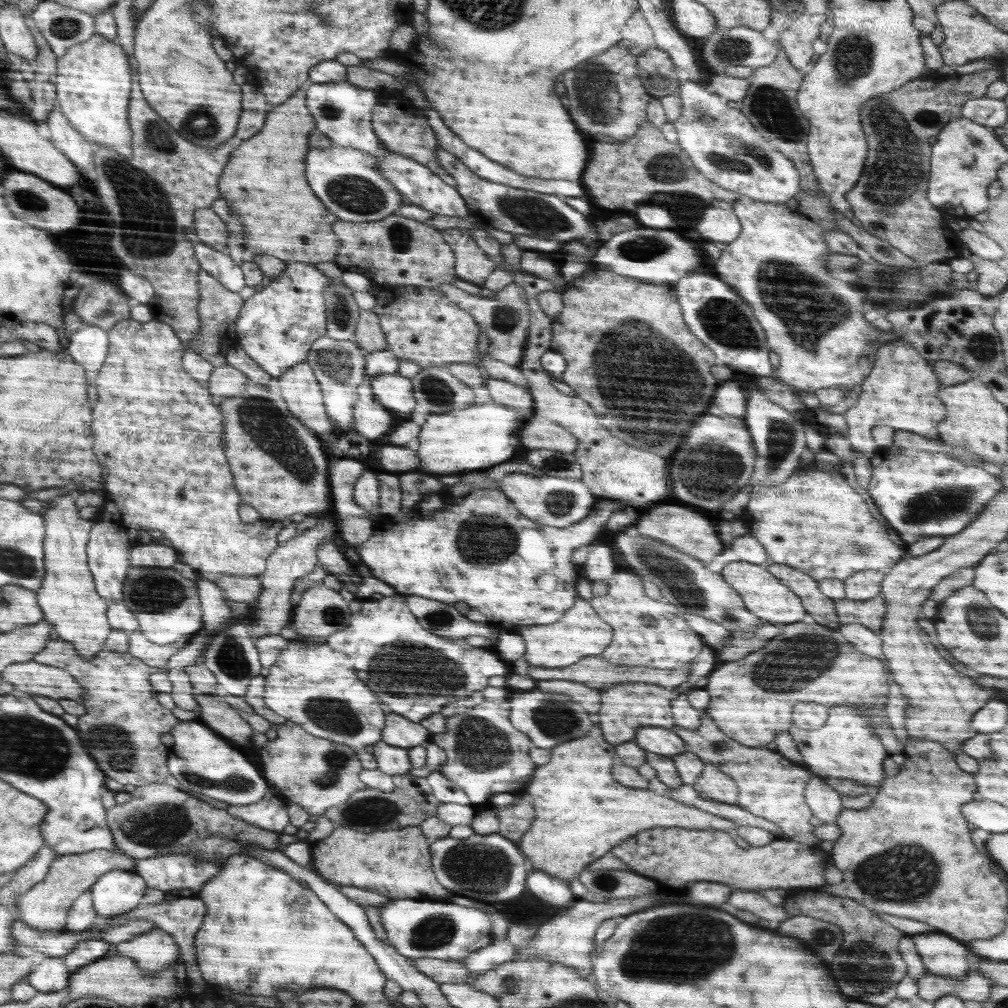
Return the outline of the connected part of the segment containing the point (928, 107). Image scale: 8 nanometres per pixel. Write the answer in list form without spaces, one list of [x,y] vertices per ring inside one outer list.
[[[972,73],[955,78],[935,75],[917,78],[888,94],[868,100],[860,114],[862,128],[868,140],[868,156],[860,182],[856,182],[856,188],[847,192],[845,199],[850,203],[854,216],[862,223],[865,232],[885,240],[918,264],[947,263],[959,257],[963,249],[957,234],[946,224],[944,214],[927,197],[931,177],[931,145],[945,124],[961,117],[962,105],[973,98],[984,96],[990,84],[992,82],[974,82]]]

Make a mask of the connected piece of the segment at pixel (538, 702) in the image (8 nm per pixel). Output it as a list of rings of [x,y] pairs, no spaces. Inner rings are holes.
[[[528,690],[520,692],[510,700],[510,722],[538,746],[538,748],[554,748],[556,744],[564,744],[568,740],[586,736],[590,728],[598,722],[596,714],[588,714],[578,702],[570,700],[566,694],[556,692],[540,692]]]

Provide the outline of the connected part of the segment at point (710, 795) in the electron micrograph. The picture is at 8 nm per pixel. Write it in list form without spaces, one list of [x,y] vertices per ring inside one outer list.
[[[705,764],[702,774],[693,784],[694,790],[702,798],[734,805],[739,795],[737,784],[732,777],[718,770],[719,768],[714,764]]]

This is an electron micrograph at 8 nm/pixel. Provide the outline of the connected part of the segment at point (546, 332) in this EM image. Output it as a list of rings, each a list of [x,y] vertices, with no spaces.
[[[523,270],[515,274],[513,282],[524,288],[529,304],[531,316],[529,337],[522,361],[518,366],[525,378],[528,378],[530,392],[534,396],[535,414],[568,428],[570,434],[574,434],[578,438],[580,444],[576,447],[574,456],[581,466],[581,479],[597,499],[619,500],[624,505],[640,511],[659,504],[660,500],[664,500],[666,494],[671,494],[670,486],[668,486],[669,460],[658,454],[644,452],[628,443],[624,444],[623,440],[610,436],[610,432],[604,426],[600,426],[594,410],[584,400],[580,400],[576,396],[564,396],[562,392],[558,392],[556,388],[550,386],[550,376],[552,375],[548,371],[544,371],[540,365],[543,354],[551,345],[550,333],[553,320],[540,308],[536,296],[540,292],[555,292],[556,286]]]

